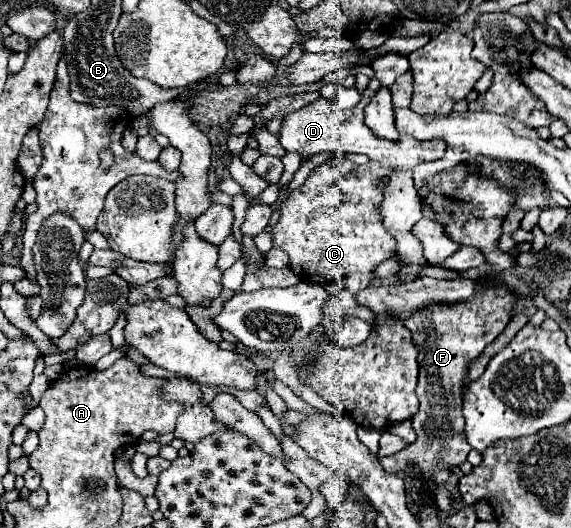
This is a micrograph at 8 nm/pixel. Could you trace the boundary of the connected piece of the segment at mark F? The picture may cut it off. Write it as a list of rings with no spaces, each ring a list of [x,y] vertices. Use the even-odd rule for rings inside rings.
[[[488,270],[480,276],[482,294],[478,298],[470,298],[470,302],[454,302],[454,306],[446,304],[430,304],[422,310],[416,310],[408,320],[406,328],[412,332],[412,342],[418,348],[418,364],[420,378],[416,394],[420,398],[420,410],[412,418],[412,428],[416,432],[416,442],[408,444],[408,448],[398,454],[380,458],[382,468],[390,472],[408,470],[418,466],[414,472],[414,482],[422,480],[430,486],[440,486],[448,480],[452,466],[460,466],[466,462],[468,452],[472,450],[466,444],[464,434],[464,416],[462,416],[462,380],[468,372],[468,364],[482,354],[482,350],[496,340],[498,334],[504,332],[506,324],[514,316],[514,304],[518,298],[510,298],[510,286],[498,280],[496,270]]]

